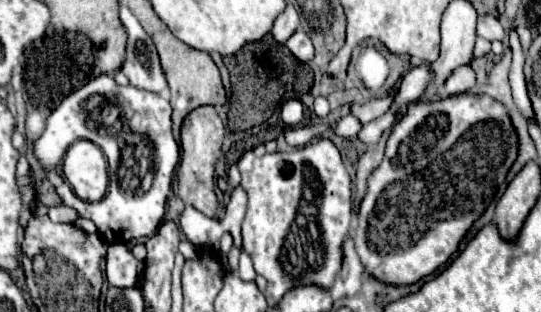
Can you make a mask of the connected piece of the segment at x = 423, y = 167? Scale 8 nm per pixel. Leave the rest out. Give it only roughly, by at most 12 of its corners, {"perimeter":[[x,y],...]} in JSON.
{"perimeter":[[490,96],[410,106],[358,212],[388,284],[440,268],[518,152]]}

